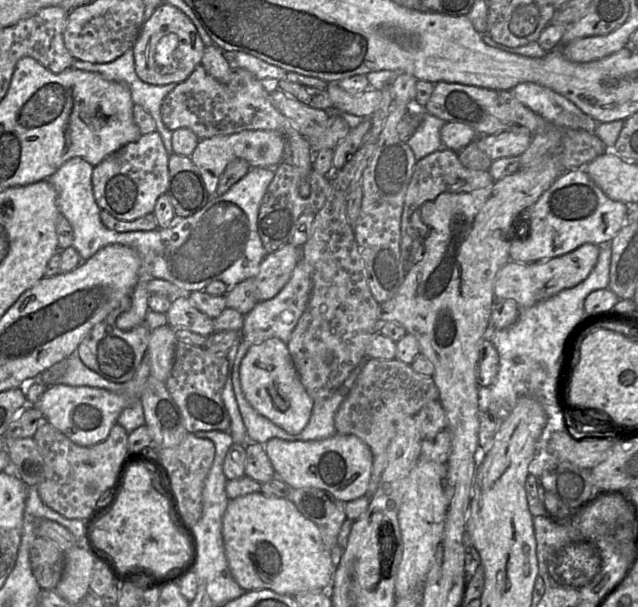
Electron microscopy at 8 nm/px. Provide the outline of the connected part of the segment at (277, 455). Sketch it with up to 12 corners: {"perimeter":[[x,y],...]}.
{"perimeter":[[354,435],[264,444],[276,477],[347,503],[367,492]]}

